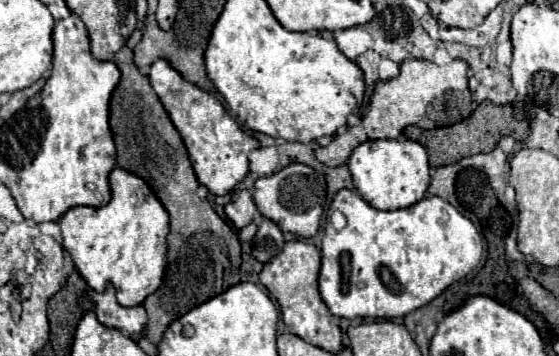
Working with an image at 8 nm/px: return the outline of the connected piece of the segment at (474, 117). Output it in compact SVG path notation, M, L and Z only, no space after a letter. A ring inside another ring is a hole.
M486 100L486 102L478 104L478 108L466 120L462 120L454 126L444 126L444 128L434 128L434 130L422 130L418 126L408 126L408 128L404 128L404 136L426 148L432 168L446 166L446 164L456 164L458 160L462 160L466 156L480 154L480 152L492 152L505 132L511 134L517 141L525 142L529 133L526 110L524 110L524 114L520 114L514 108L516 108L514 104L506 104L502 108L502 106L496 106L490 100Z

